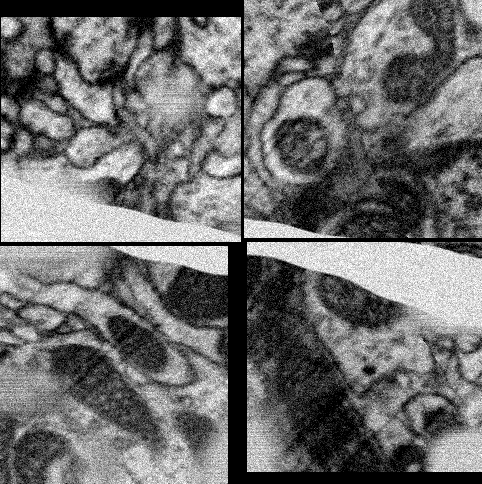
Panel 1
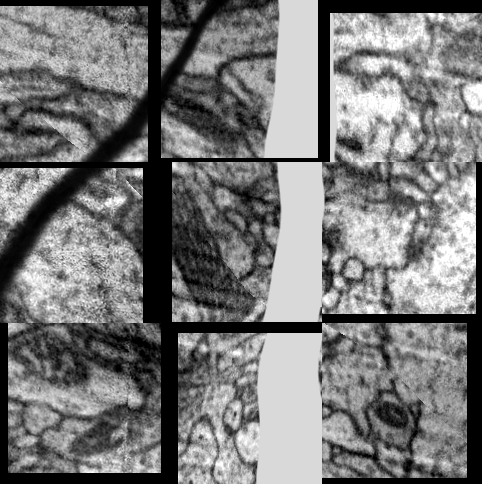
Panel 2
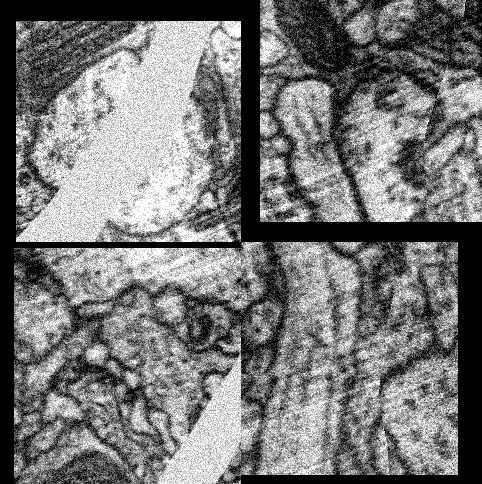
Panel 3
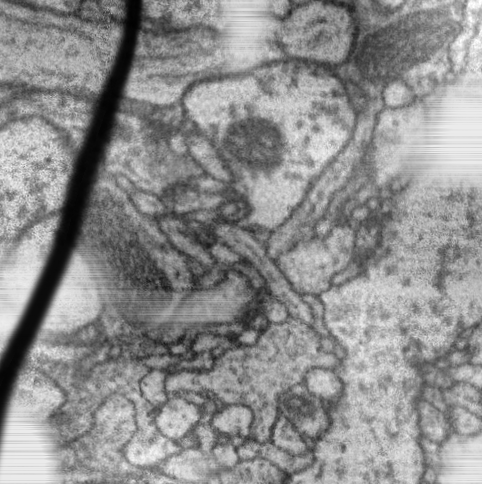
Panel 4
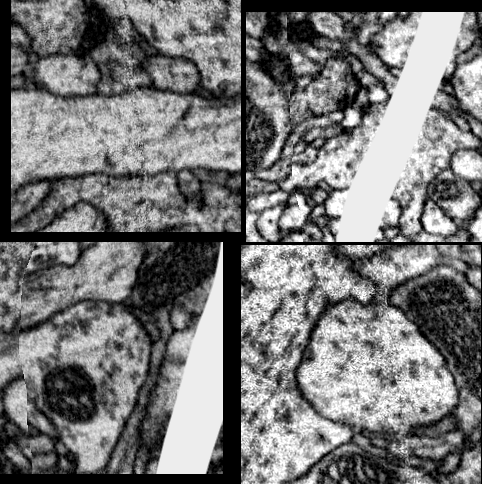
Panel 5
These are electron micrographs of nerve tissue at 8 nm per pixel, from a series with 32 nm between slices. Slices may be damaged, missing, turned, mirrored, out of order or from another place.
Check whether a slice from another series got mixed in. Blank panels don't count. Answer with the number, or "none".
1

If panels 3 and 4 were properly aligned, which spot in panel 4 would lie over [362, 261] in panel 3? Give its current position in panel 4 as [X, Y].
[170, 109]

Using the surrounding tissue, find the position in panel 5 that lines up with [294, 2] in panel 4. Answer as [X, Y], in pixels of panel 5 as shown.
[83, 248]

